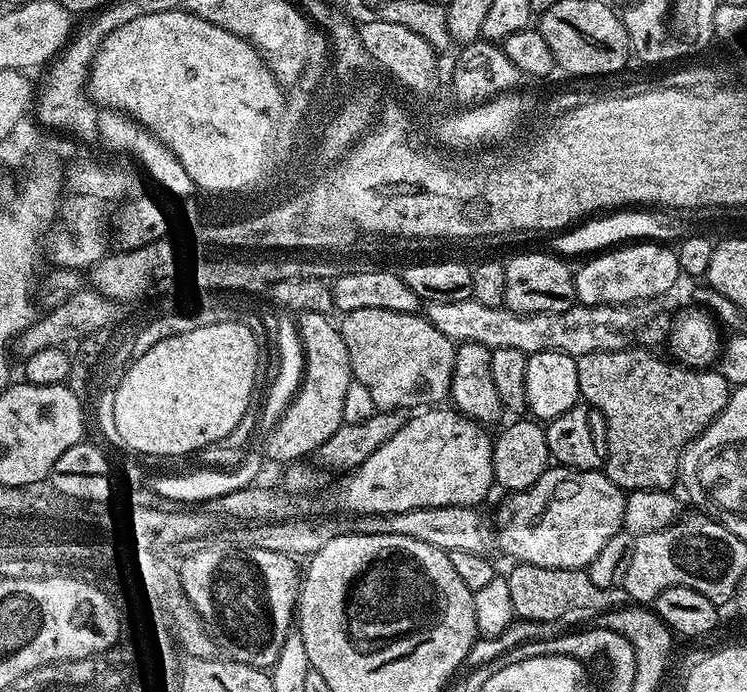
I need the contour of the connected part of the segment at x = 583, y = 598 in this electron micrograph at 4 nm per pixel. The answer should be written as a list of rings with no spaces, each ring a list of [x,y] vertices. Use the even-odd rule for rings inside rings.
[[[517,563],[515,567],[512,573],[507,573],[506,579],[510,586],[512,611],[522,620],[560,622],[563,616],[580,612],[583,608],[586,615],[596,618],[601,612],[612,611],[614,605],[624,606],[629,603],[628,594],[623,587],[610,589],[594,586],[583,568],[547,568],[521,563]]]

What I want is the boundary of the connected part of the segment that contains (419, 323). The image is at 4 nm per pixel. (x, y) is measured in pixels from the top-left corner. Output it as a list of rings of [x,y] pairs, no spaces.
[[[354,310],[353,312],[343,313],[342,319],[344,321],[339,321],[338,327],[341,334],[344,335],[344,341],[348,347],[353,377],[362,382],[370,390],[371,397],[374,398],[377,409],[408,410],[411,404],[416,404],[419,400],[424,403],[424,406],[436,406],[449,399],[452,391],[452,375],[454,374],[454,364],[456,362],[457,345],[448,340],[447,336],[436,329],[423,315],[415,312],[395,312],[394,310]]]

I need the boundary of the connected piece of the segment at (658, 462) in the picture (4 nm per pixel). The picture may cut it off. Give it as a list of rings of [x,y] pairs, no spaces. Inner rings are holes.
[[[631,346],[621,352],[600,352],[579,357],[576,361],[576,365],[578,366],[578,386],[580,387],[581,397],[583,397],[597,413],[600,411],[601,414],[604,415],[604,424],[608,427],[608,448],[606,444],[606,459],[603,461],[602,471],[604,475],[610,478],[610,482],[614,482],[619,488],[625,490],[635,490],[637,488],[662,488],[668,490],[673,487],[671,484],[673,483],[675,485],[678,480],[680,453],[683,452],[685,448],[689,447],[689,445],[695,441],[696,437],[701,436],[710,426],[710,422],[719,416],[728,401],[730,385],[728,380],[724,378],[722,373],[718,370],[693,370],[686,368],[675,362],[669,362],[667,359],[664,359],[665,361],[659,360],[654,353],[643,352],[643,350],[638,347],[639,346]]]

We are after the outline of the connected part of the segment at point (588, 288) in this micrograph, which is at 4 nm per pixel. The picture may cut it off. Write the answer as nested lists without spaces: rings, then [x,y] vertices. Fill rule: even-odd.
[[[632,242],[601,251],[583,262],[585,264],[574,272],[576,299],[581,305],[590,307],[663,298],[682,276],[675,251],[660,242]]]

